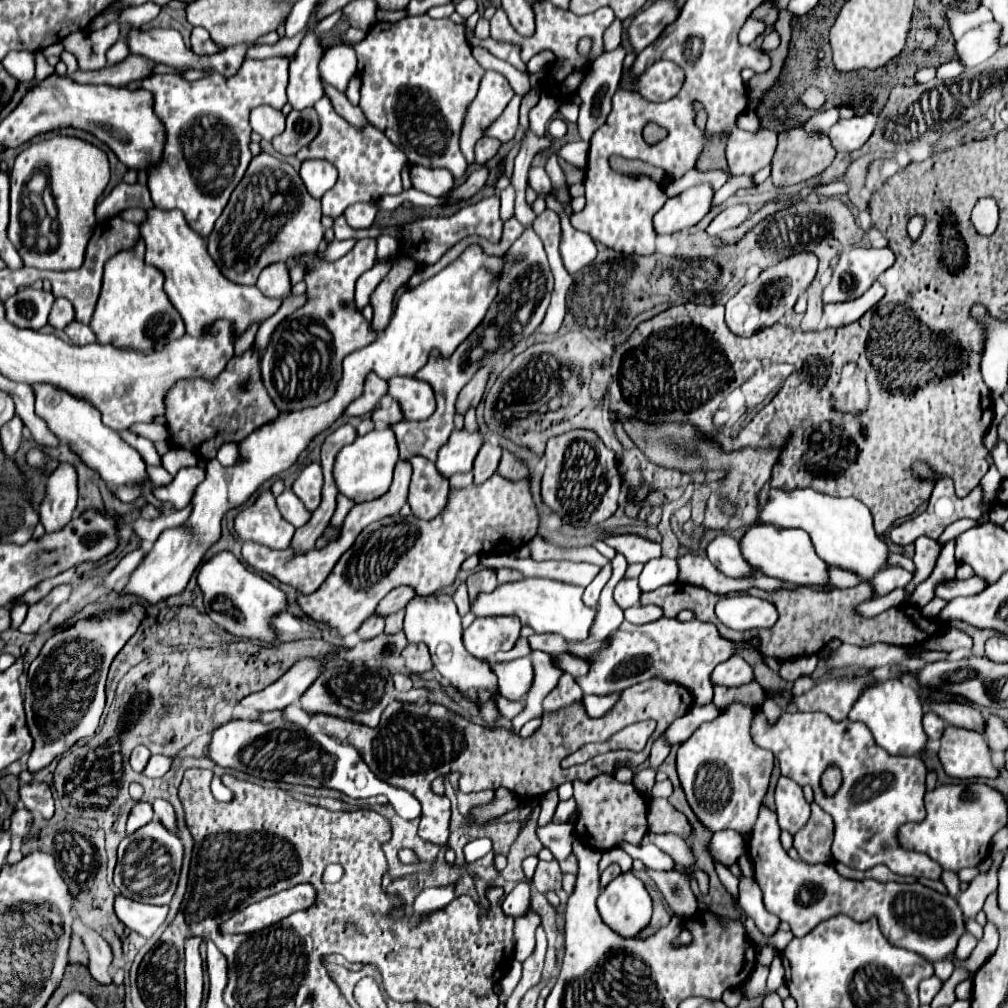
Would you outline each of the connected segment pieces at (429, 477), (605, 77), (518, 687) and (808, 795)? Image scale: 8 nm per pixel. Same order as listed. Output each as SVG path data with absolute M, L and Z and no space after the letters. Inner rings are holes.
M423 457L409 461L413 467L413 479L409 487L409 505L415 517L433 519L443 511L449 493L449 481L441 477L437 467Z
M617 47L615 51L603 53L589 69L585 81L579 87L579 137L589 143L591 135L605 123L611 111L611 97L617 91L619 79L623 75L623 59L625 47Z
M521 657L507 663L489 661L491 671L497 675L497 689L503 697L511 701L519 701L527 695L533 685L533 667L529 657Z
M805 785L803 791L805 791L805 799L811 805L811 817L807 825L803 825L793 835L793 847L797 849L799 857L807 863L827 863L831 857L829 845L831 845L833 823L831 817L823 809L819 809L817 803L813 801L813 789Z

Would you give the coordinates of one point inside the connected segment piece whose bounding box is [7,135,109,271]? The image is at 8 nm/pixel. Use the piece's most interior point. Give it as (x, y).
(78, 172)

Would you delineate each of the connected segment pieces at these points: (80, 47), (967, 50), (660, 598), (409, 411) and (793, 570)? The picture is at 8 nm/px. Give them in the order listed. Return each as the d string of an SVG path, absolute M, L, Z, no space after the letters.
M111 21L97 31L77 31L63 39L63 47L79 61L81 71L97 71L105 65L107 49L119 39L119 23Z
M995 21L983 23L983 25L967 31L957 41L957 55L965 63L967 69L977 67L979 63L987 61L999 49L999 37L1001 37L999 23L995 23Z
M671 583L663 585L651 593L641 593L641 605L657 605L663 609L665 617L675 617L681 609L691 609L699 621L715 623L723 637L729 637L731 641L739 639L737 631L729 631L717 615L715 615L715 603L717 595L709 593L703 587L687 585L687 583Z
M413 377L389 379L387 395L399 401L405 421L425 421L435 413L435 395L431 387Z
M755 523L741 539L741 555L751 567L755 567L755 571L761 571L767 577L777 577L797 585L827 583L827 565L823 563L823 559L819 559L819 555L815 555L811 539L803 529L781 529L775 525Z

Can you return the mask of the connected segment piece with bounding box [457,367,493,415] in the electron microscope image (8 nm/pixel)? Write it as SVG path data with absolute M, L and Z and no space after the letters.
M481 367L481 369L471 377L471 381L463 387L463 391L459 393L459 407L457 407L459 413L465 415L465 411L467 411L469 407L477 407L477 403L479 403L481 397L483 397L483 391L485 391L485 387L487 387L487 381L489 381L491 371L493 371L493 367Z

